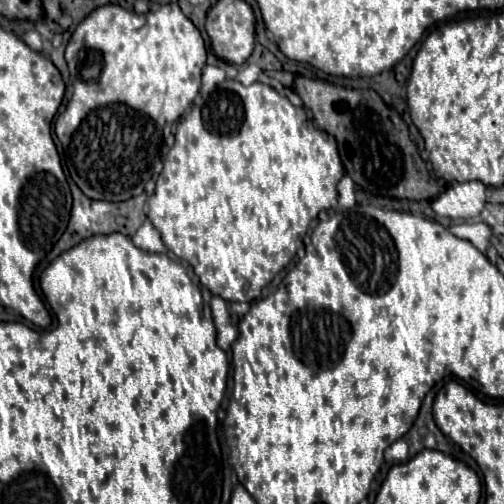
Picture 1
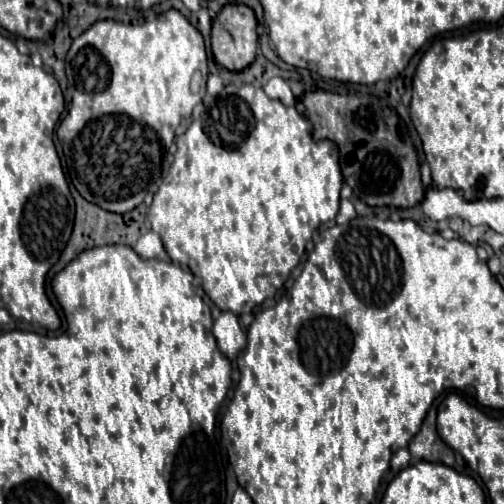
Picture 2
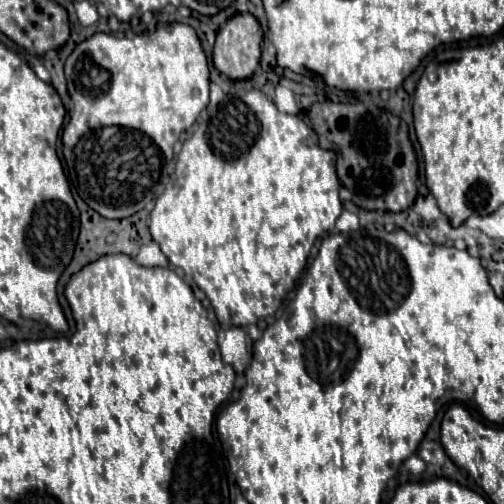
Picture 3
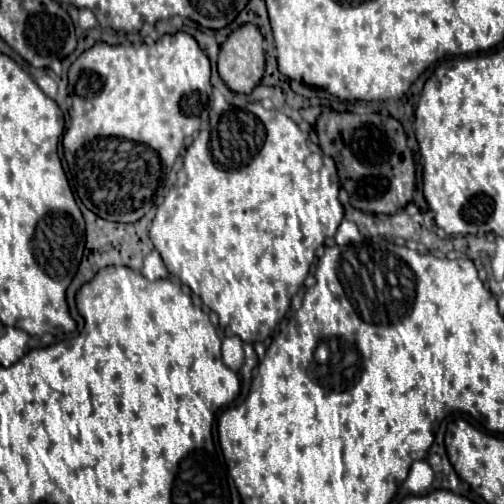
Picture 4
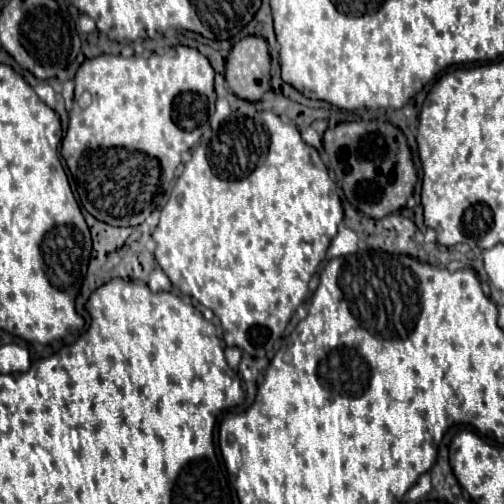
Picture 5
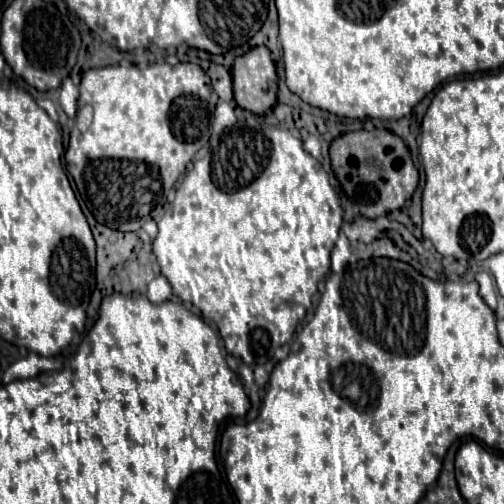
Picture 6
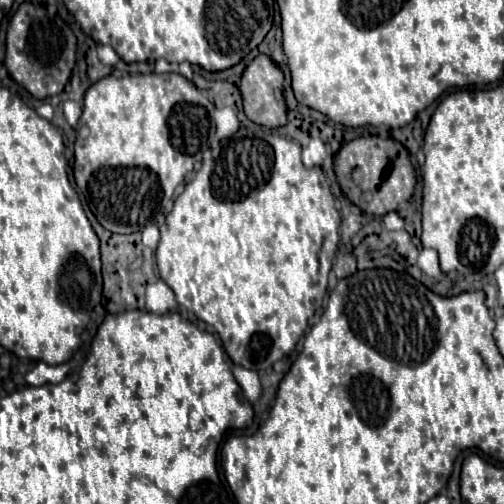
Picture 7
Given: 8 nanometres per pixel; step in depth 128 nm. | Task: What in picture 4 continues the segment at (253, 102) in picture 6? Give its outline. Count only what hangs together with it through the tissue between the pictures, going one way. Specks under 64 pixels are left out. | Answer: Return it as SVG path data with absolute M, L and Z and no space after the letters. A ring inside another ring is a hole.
M244 24L220 48L218 72L236 94L252 94L264 76L264 38L254 24Z

